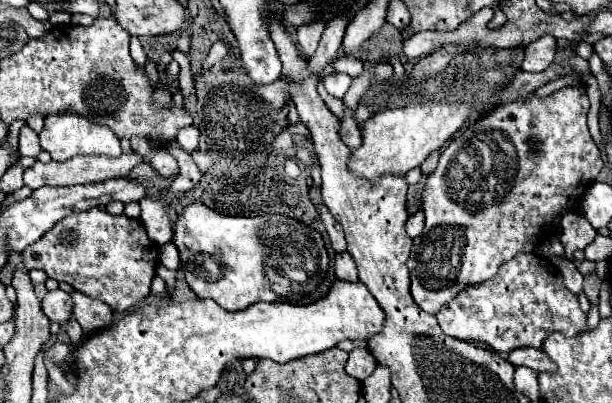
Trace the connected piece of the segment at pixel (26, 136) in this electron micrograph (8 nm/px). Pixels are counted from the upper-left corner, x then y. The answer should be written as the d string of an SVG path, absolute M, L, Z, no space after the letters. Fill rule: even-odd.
M24 126L20 130L20 146L18 146L18 152L20 152L20 156L32 156L32 158L36 158L42 152L38 134L30 126Z

